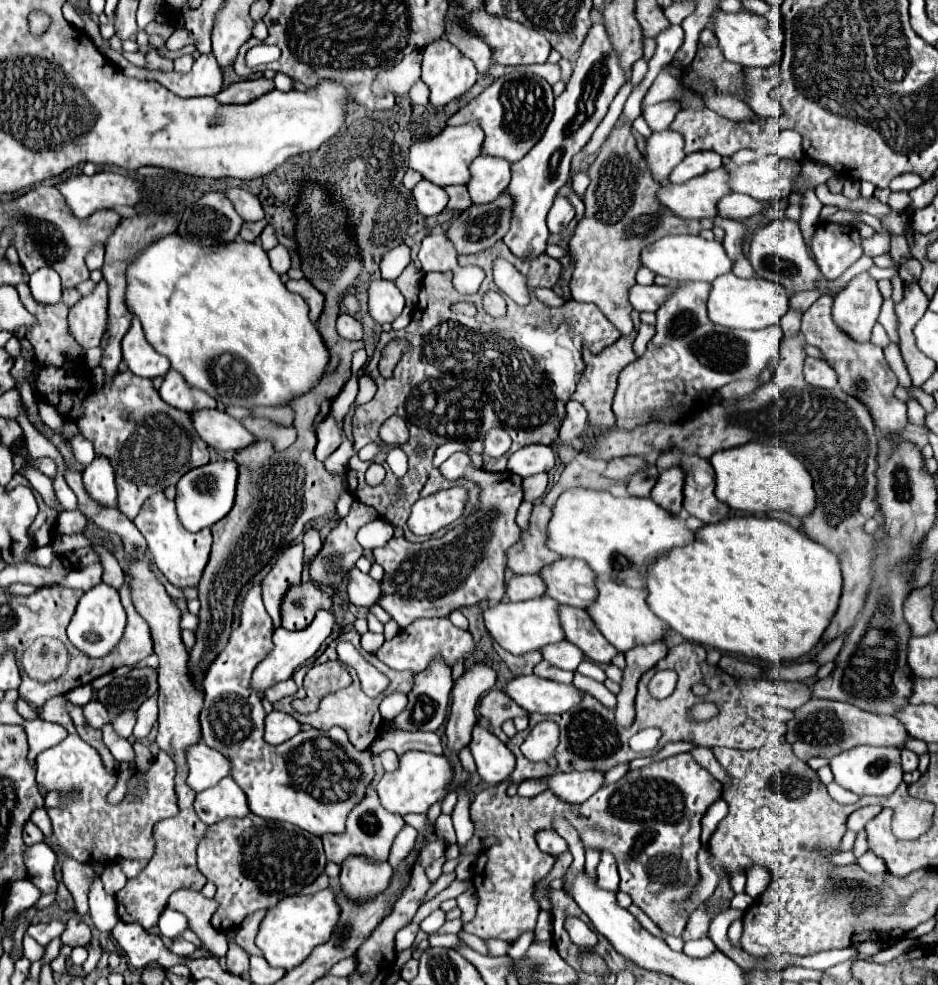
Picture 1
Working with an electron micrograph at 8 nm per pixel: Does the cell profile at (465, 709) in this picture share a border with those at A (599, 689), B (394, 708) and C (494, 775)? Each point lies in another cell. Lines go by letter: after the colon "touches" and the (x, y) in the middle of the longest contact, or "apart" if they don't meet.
A: apart
B: apart
C: touches (471, 733)

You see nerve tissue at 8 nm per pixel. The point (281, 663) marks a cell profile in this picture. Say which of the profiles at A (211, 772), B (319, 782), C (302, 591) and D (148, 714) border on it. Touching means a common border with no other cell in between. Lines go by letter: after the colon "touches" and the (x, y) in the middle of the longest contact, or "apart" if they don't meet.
A: apart
B: touches (258, 664)
C: touches (308, 623)
D: apart

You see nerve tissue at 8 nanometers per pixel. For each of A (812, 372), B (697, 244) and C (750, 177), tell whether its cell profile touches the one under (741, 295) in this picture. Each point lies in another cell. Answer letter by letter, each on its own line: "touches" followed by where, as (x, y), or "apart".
A: apart
B: touches (720, 274)
C: apart

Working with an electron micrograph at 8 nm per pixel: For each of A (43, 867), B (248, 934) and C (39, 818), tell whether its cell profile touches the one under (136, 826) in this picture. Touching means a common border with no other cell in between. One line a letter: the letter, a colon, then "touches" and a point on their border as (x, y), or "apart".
A: touches (49, 846)
B: apart
C: touches (51, 823)

